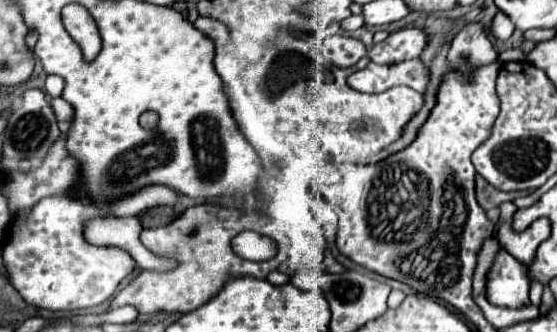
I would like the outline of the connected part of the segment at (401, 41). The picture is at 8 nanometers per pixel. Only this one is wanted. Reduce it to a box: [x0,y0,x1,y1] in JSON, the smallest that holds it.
[369,29,427,65]

